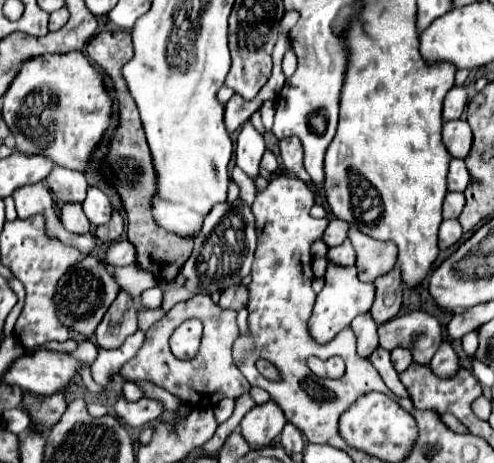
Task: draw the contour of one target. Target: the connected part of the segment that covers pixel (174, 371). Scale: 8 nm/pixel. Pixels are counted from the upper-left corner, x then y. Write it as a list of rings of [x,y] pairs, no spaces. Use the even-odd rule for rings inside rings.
[[[197,294],[187,302],[181,302],[173,306],[163,320],[155,322],[147,330],[145,344],[137,352],[135,358],[131,358],[123,368],[121,376],[129,382],[135,380],[149,380],[155,386],[161,386],[169,390],[171,394],[179,396],[183,402],[195,406],[215,406],[223,398],[239,398],[241,394],[249,392],[249,382],[241,376],[239,368],[233,362],[231,350],[233,342],[239,338],[239,328],[237,328],[237,312],[233,310],[223,310],[219,308],[209,296]],[[187,318],[199,318],[205,326],[205,332],[201,339],[200,350],[193,360],[179,360],[171,354],[169,350],[169,339],[175,329]]]

